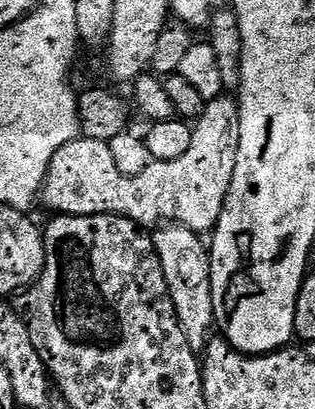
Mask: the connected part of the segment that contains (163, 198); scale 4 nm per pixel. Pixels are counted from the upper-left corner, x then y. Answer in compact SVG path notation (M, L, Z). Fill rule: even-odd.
M223 94L214 100L207 100L204 114L193 125L193 129L192 146L188 146L188 151L181 158L176 158L176 162L155 160L148 170L135 176L125 176L116 170L116 162L112 162L112 150L107 141L79 138L68 142L60 146L48 166L46 180L42 183L41 203L46 203L51 213L63 216L123 216L147 230L157 229L163 224L187 228L199 234L213 233L232 186L232 170L236 170L236 150L240 146L237 99L233 95Z

